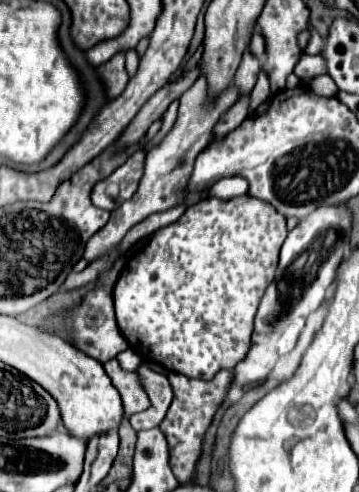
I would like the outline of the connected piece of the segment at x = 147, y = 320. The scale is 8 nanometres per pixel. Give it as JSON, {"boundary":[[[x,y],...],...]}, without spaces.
{"boundary":[[[251,195],[233,197],[229,201],[207,197],[189,205],[179,221],[157,229],[153,239],[131,255],[113,287],[117,325],[129,347],[167,371],[197,379],[211,379],[219,369],[235,367],[249,347],[253,317],[263,287],[267,287],[275,275],[279,247],[285,237],[287,227],[283,215]]]}

